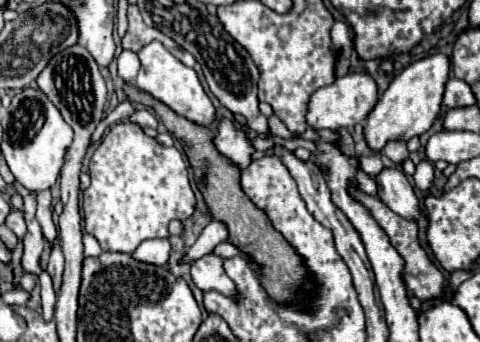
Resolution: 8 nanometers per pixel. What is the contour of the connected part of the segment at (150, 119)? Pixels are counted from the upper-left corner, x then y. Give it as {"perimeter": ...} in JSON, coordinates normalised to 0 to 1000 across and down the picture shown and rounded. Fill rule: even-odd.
{"perimeter":[[[306,319],[281,325],[269,348],[273,348],[273,360],[281,360],[281,365],[290,365],[290,371],[319,371],[319,377],[327,377],[327,365],[331,365],[327,342],[323,342],[315,325],[306,325]]]}

